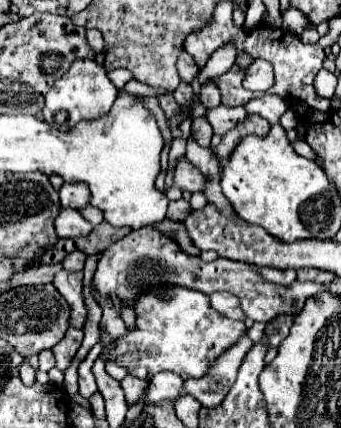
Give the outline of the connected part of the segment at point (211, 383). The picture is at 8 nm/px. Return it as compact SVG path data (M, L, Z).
M244 334L240 342L232 344L224 354L220 354L220 358L216 358L216 364L208 368L208 374L204 374L204 378L184 380L182 396L190 394L204 408L216 408L224 400L224 394L228 394L228 390L235 383L242 358L252 346L254 342L248 334Z

